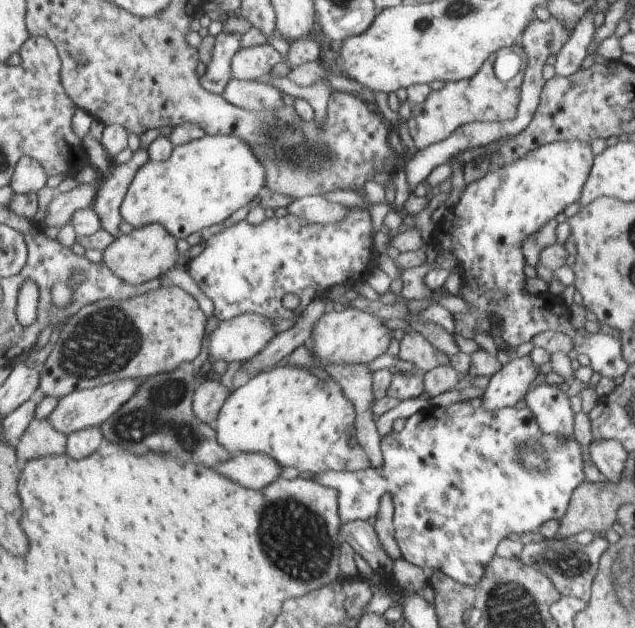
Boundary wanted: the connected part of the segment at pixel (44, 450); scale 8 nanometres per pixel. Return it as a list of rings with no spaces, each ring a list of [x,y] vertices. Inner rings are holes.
[[[50,417],[45,420],[36,418],[16,446],[19,463],[24,468],[29,461],[44,456],[66,454],[69,448],[69,435],[60,431]]]

